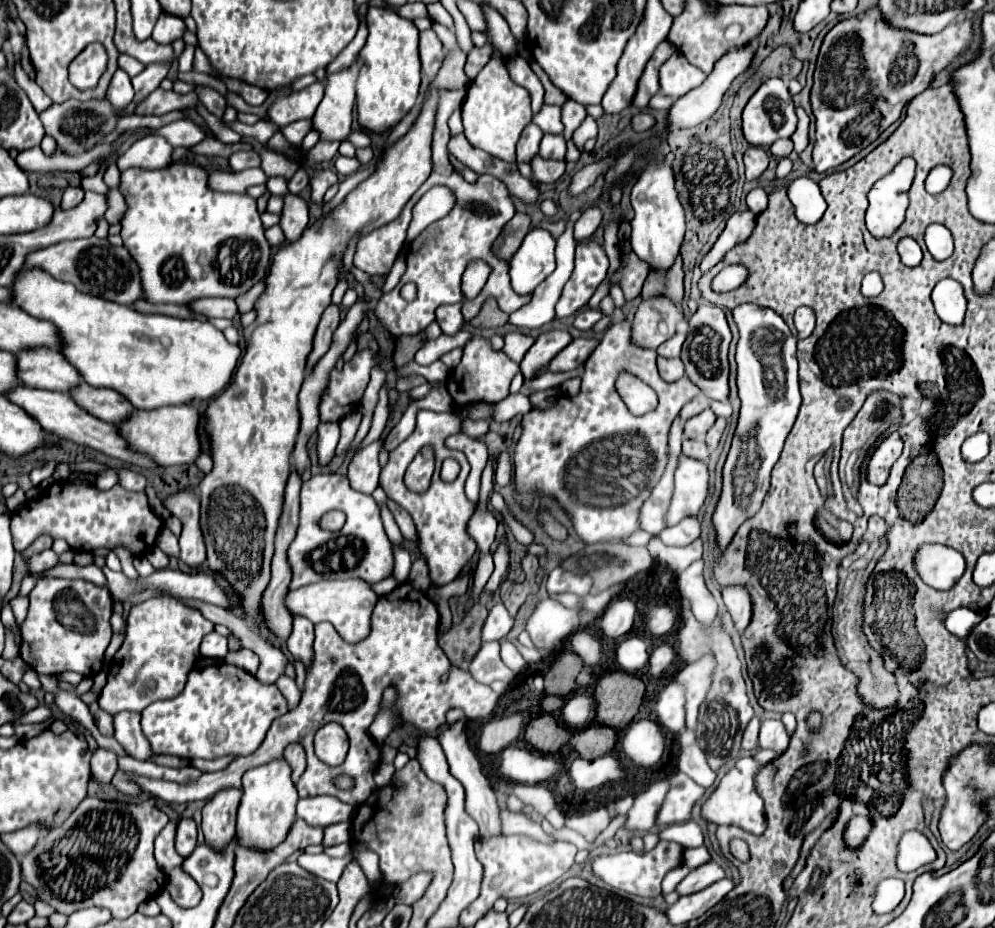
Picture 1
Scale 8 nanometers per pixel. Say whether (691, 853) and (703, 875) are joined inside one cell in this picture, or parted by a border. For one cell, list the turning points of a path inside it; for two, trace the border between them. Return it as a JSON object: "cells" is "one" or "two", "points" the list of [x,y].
{"cells":"two","points":[[690,870],[694,870],[694,868],[697,868],[698,866],[703,866],[704,864],[706,864],[706,862],[711,861]]}

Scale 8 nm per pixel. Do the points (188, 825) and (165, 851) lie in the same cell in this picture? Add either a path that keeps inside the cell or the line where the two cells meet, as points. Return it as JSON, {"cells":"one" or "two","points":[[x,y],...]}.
{"cells":"two","points":[[179,819],[176,830],[175,847],[178,851],[178,854],[185,859]]}

